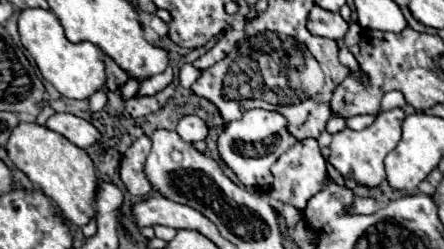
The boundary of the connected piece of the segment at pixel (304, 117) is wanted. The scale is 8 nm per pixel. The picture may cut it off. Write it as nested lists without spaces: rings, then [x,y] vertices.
[[[322,94],[314,96],[314,98],[308,98],[306,102],[297,104],[294,106],[288,106],[290,110],[280,110],[286,120],[288,120],[288,130],[290,134],[296,138],[296,140],[306,140],[306,138],[318,138],[322,132],[324,132],[324,126],[330,118],[330,102],[328,102],[328,96],[326,96],[326,102],[318,102],[322,98]]]

